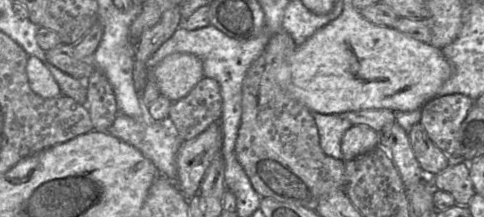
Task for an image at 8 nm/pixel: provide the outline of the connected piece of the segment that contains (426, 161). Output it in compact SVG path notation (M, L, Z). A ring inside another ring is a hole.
M417 123L411 128L408 137L424 174L436 176L451 165L451 159L433 143L421 123Z

